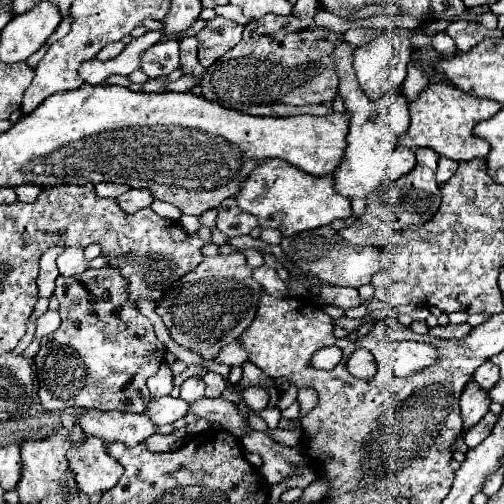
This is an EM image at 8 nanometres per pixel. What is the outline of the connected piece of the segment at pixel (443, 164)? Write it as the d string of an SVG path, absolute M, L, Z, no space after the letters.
M440 158L438 172L436 172L436 182L438 184L444 184L446 180L450 180L450 176L456 172L456 168L458 168L458 162L448 160L448 158Z

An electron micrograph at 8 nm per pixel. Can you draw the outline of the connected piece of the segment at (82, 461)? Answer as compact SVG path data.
M88 438L78 450L70 450L72 470L76 472L78 488L84 494L106 492L118 484L124 468L106 454L106 444L100 438Z

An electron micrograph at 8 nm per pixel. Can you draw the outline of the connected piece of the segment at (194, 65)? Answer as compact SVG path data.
M182 38L180 40L180 66L184 72L196 72L198 78L202 78L204 68L198 62L198 38Z

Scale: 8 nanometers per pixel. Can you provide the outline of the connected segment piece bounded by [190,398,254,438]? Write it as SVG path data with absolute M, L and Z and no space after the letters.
M202 398L194 404L190 404L190 410L196 416L204 416L212 424L220 424L224 430L228 430L236 438L242 438L242 436L254 432L250 422L246 420L246 414L240 412L236 404L232 404L224 398L214 398L214 400Z

